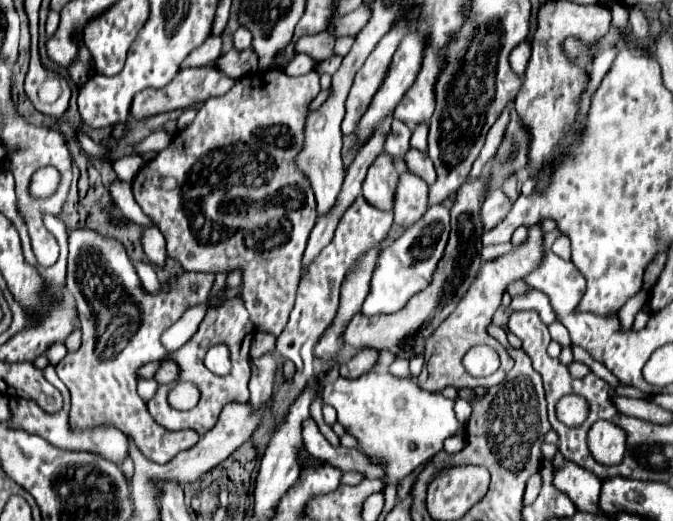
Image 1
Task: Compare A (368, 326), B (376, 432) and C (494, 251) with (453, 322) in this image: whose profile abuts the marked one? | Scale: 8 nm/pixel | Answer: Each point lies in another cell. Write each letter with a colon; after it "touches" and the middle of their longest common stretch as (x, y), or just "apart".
A: touches (453, 311)
B: touches (426, 389)
C: touches (499, 256)

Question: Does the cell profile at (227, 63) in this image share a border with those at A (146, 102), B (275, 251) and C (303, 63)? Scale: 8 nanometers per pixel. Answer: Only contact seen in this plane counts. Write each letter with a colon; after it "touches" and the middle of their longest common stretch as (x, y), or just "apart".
A: touches (223, 72)
B: touches (246, 74)
C: apart

